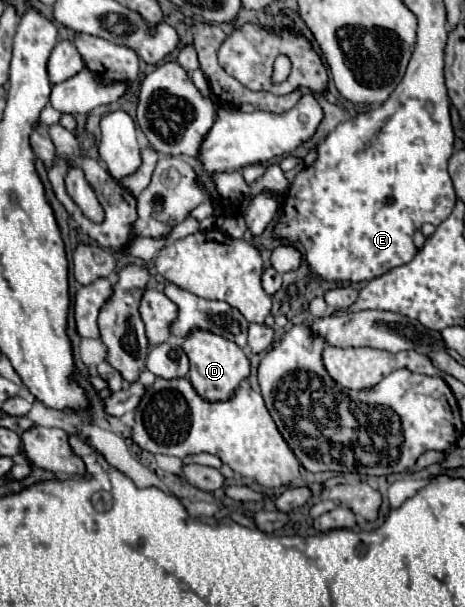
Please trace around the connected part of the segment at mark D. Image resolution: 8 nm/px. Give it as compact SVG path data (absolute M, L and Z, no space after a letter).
M195 329L191 331L185 341L183 341L183 351L187 353L191 361L191 371L189 371L189 381L193 383L195 391L205 397L207 401L225 401L233 395L237 385L249 377L249 361L239 345L233 341L215 335L211 331Z

